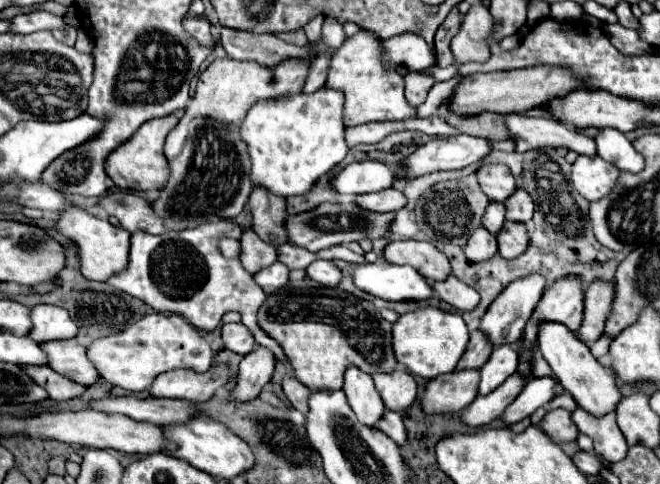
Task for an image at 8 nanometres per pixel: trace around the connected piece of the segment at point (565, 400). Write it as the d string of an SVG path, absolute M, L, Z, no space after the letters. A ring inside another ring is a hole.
M563 391L561 395L557 395L557 397L553 397L551 399L551 403L549 403L549 409L555 409L555 407L565 407L565 409L569 409L569 411L573 411L575 409L575 399L567 393L567 391Z

